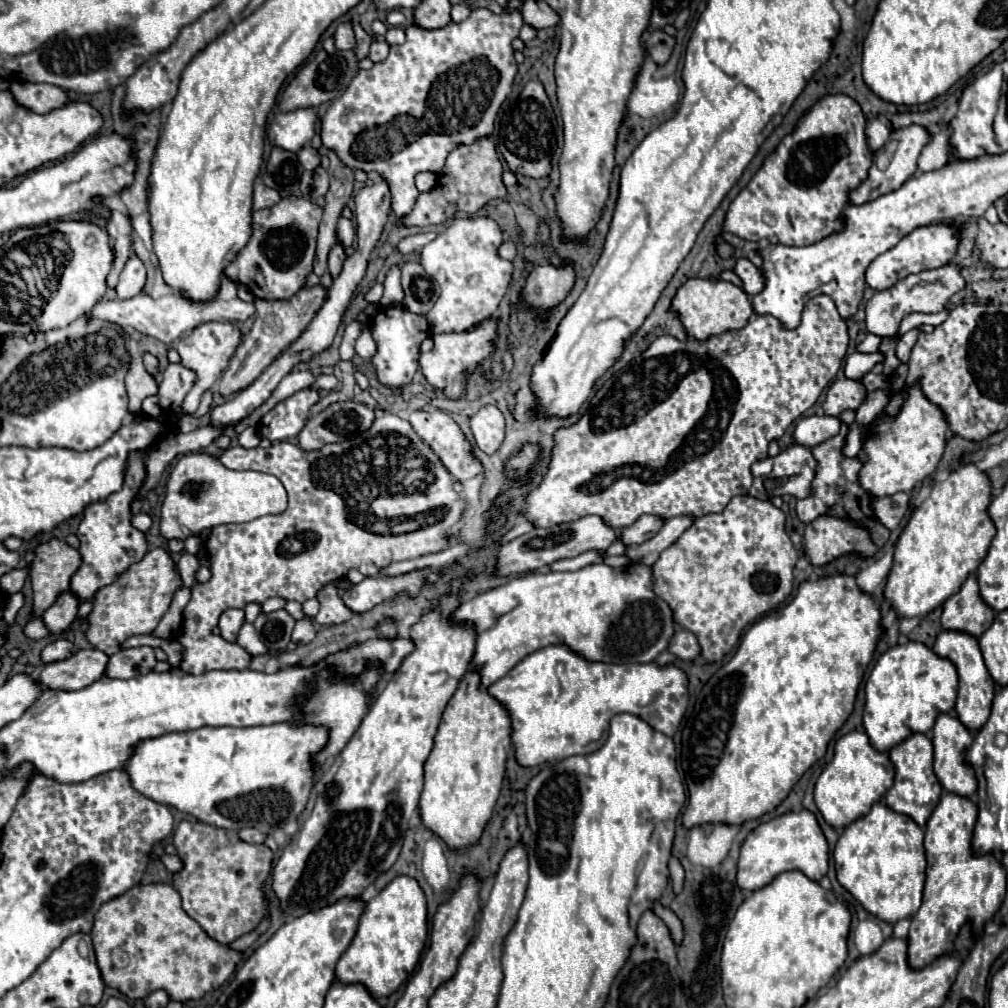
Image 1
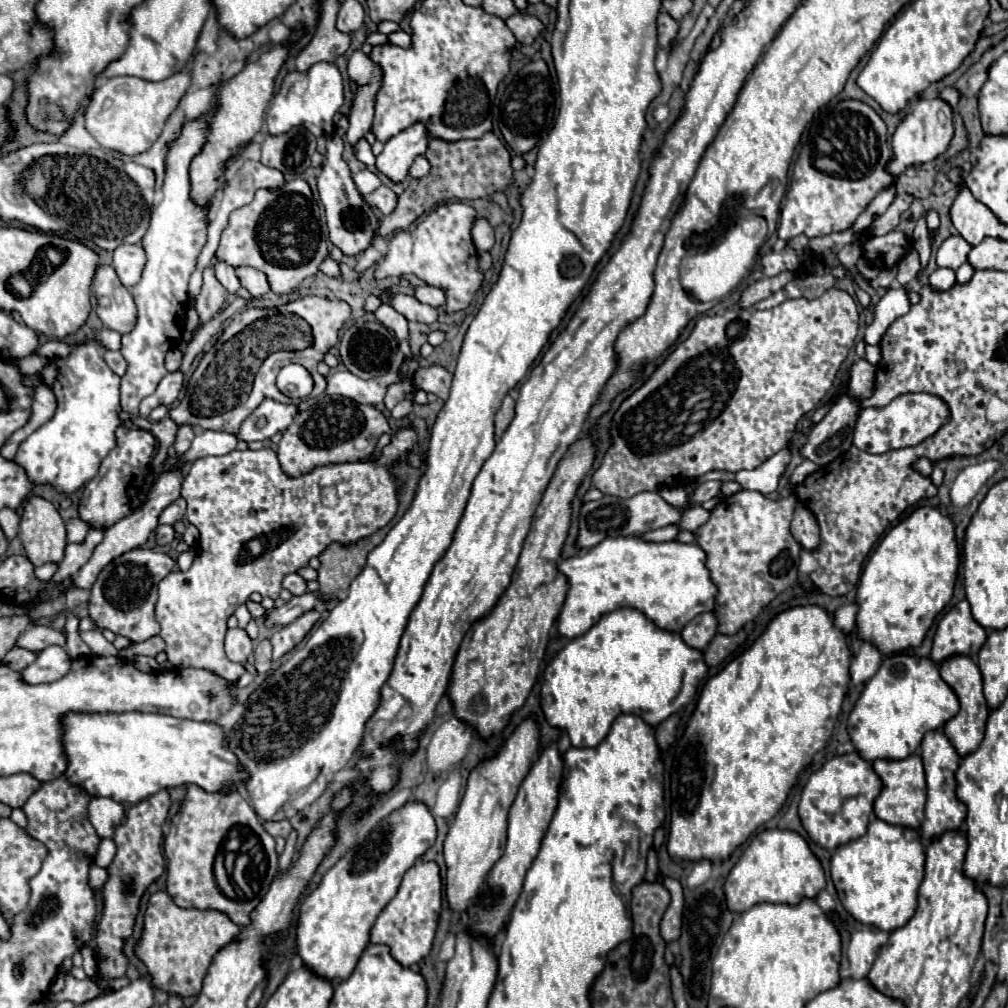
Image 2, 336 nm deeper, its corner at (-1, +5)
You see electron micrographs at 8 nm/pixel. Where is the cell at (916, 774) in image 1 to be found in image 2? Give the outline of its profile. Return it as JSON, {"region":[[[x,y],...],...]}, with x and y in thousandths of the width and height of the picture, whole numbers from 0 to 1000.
{"region":[[[904,748],[898,754],[868,754],[866,762],[876,776],[876,784],[868,794],[868,810],[880,813],[882,817],[896,817],[900,821],[912,823],[918,812],[918,766],[912,748]]]}

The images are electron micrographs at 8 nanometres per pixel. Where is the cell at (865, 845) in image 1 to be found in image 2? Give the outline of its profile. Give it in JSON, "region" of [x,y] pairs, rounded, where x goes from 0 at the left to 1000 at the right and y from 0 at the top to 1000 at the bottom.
{"region":[[[864,813],[858,829],[832,839],[824,851],[824,873],[838,903],[854,917],[884,925],[900,917],[910,901],[910,883],[916,873],[918,845],[906,821]]]}

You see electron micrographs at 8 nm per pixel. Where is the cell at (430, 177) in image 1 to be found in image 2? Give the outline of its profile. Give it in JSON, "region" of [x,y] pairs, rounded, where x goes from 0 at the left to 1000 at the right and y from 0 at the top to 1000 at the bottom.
{"region":[[[414,155],[412,161],[410,161],[410,165],[408,165],[408,169],[406,169],[406,173],[408,173],[410,177],[420,177],[420,175],[426,173],[426,169],[428,169],[426,159],[424,159],[422,155]]]}

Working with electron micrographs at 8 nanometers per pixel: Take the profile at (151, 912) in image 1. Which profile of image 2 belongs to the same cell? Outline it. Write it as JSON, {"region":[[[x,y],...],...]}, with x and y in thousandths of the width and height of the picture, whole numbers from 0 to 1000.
{"region":[[[154,885],[148,889],[140,933],[134,938],[134,948],[144,956],[146,966],[156,982],[176,988],[195,988],[201,980],[211,948],[229,937],[239,927],[239,921],[217,903],[193,903],[178,901],[172,897],[166,885]]]}

